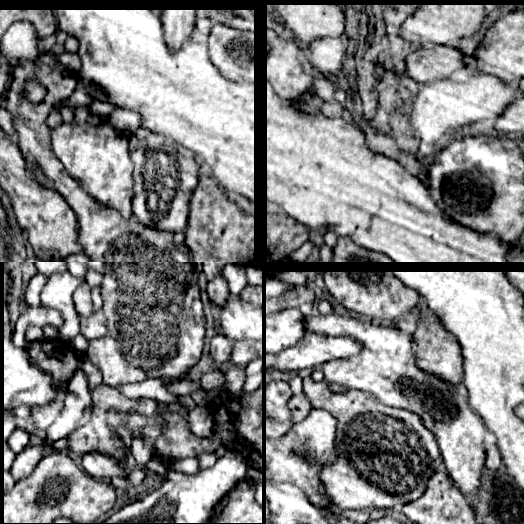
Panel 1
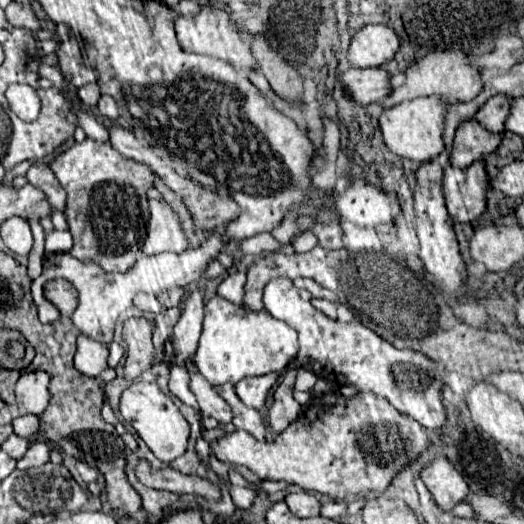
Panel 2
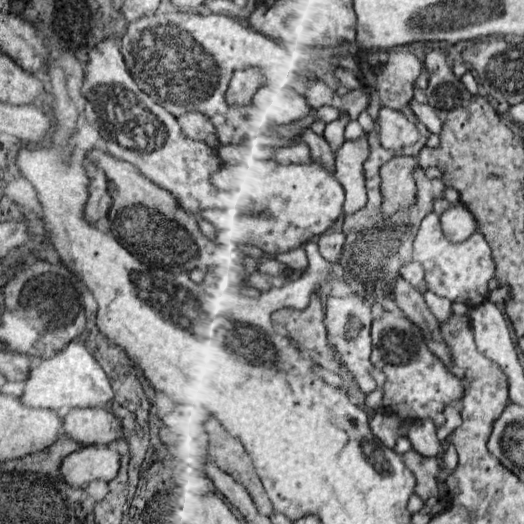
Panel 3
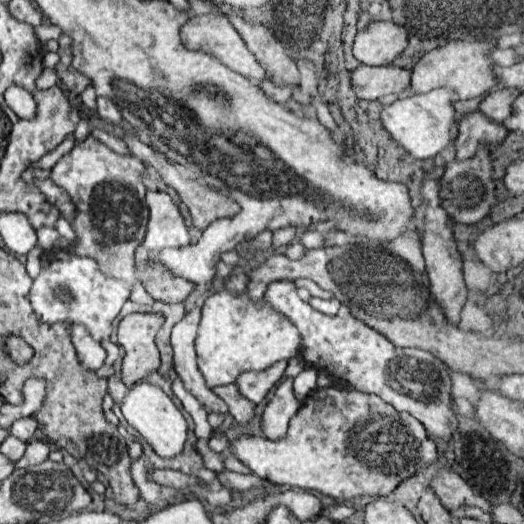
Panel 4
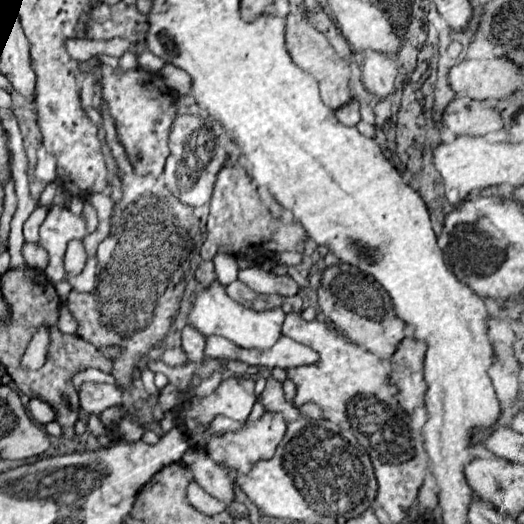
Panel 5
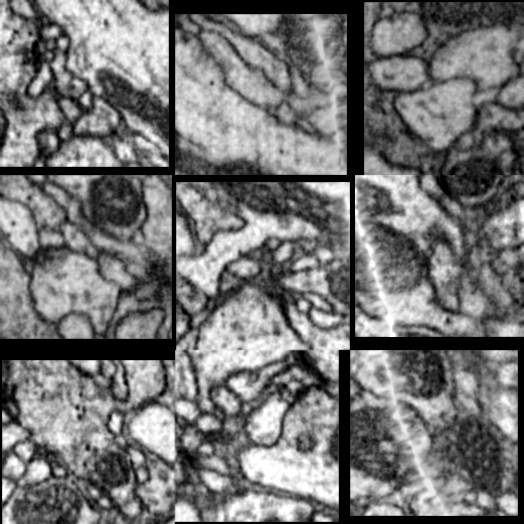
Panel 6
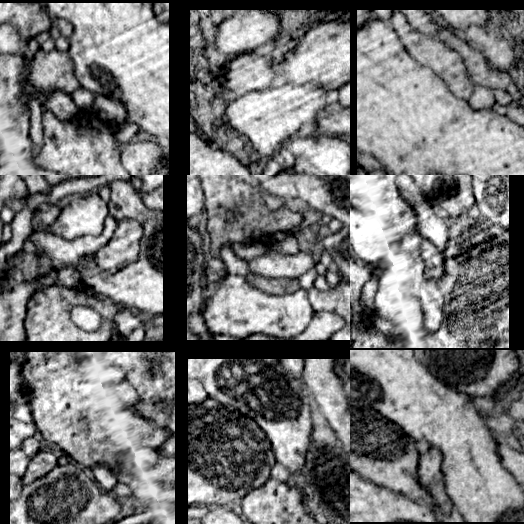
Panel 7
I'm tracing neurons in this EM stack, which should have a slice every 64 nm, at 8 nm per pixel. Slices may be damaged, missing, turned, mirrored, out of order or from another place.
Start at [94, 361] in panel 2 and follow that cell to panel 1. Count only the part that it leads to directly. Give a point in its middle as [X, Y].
[83, 302]

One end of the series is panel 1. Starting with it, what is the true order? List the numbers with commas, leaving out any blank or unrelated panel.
1, 5, 7, 3, 6, 4, 2

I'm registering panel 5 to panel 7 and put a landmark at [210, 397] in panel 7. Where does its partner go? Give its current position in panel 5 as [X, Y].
[331, 421]

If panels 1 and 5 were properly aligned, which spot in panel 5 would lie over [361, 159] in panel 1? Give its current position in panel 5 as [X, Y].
[383, 186]

